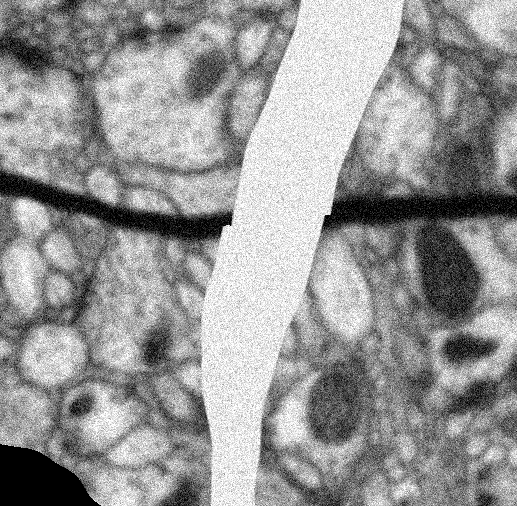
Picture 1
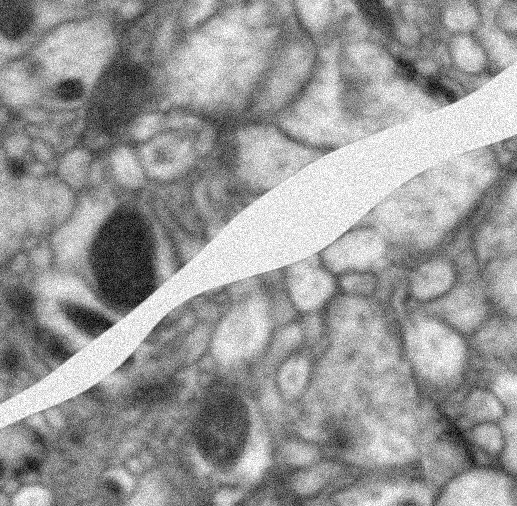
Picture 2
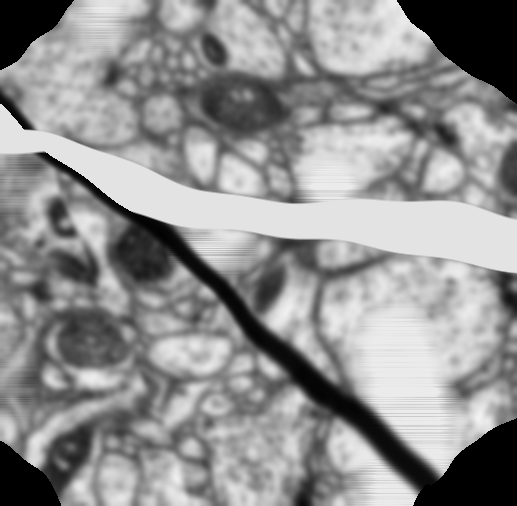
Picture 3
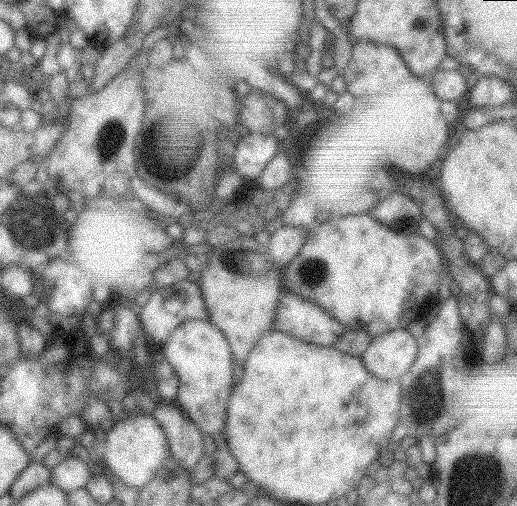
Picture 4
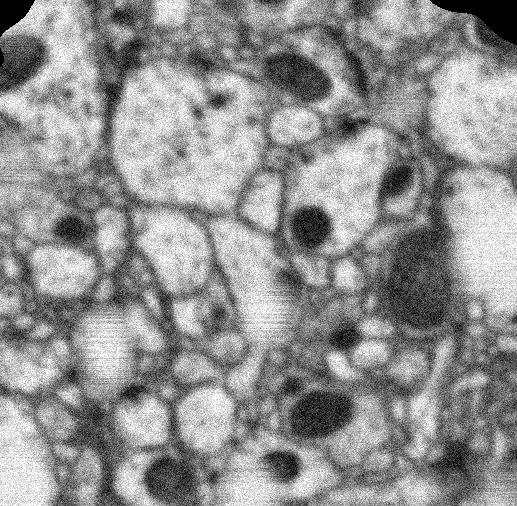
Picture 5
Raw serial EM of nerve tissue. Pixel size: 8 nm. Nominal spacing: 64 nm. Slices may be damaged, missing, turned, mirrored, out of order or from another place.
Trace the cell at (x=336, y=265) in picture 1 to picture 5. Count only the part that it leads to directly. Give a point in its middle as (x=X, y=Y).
(x=205, y=422)

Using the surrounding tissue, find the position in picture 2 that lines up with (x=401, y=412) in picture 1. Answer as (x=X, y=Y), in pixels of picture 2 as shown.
(x=150, y=414)

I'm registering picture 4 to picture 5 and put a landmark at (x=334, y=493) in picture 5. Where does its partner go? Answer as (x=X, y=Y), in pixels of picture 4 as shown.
(x=114, y=74)

